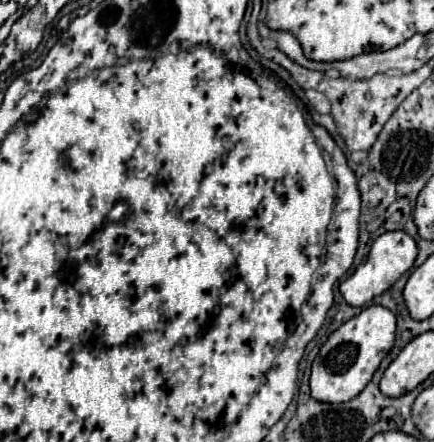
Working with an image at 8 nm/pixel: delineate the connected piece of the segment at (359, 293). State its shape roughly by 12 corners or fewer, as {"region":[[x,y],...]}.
{"region":[[405,231],[375,239],[339,285],[351,307],[385,293],[409,271],[417,245]]}

